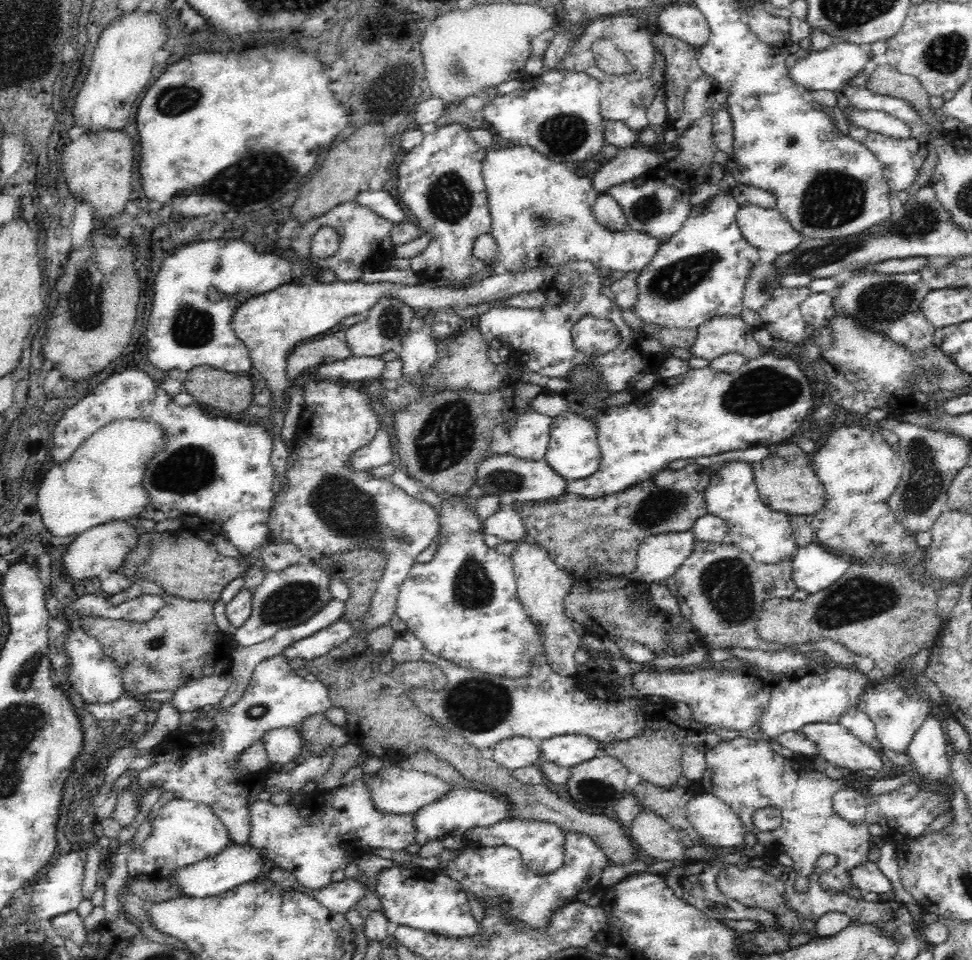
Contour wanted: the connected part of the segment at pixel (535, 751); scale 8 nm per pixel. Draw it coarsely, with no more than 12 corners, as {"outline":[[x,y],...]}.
{"outline":[[528,736],[500,741],[493,759],[518,770],[538,765],[541,742]]}

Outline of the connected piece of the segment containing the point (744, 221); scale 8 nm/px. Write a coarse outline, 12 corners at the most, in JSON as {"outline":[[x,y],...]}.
{"outline":[[747,205],[736,222],[770,262],[805,237],[778,210]]}

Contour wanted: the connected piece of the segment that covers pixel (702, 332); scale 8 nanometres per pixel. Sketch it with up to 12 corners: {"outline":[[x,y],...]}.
{"outline":[[714,315],[697,326],[690,351],[708,361],[740,351],[754,359],[757,326],[740,315]]}

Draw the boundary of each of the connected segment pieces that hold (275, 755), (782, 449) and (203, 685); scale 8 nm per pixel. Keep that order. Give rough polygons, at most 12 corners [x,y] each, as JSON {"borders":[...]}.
{"borders":[[[275,728],[259,739],[269,768],[292,762],[306,741],[296,728]],[[794,443],[752,463],[766,505],[789,515],[824,510],[826,488]],[[204,677],[174,691],[172,706],[184,711],[216,708],[234,682]]]}

